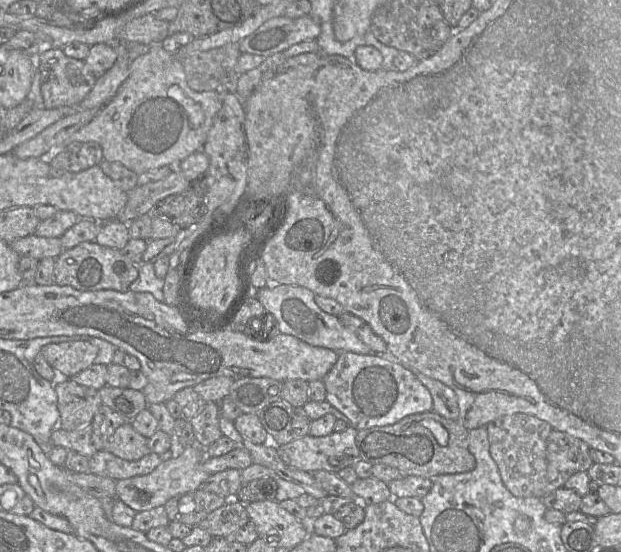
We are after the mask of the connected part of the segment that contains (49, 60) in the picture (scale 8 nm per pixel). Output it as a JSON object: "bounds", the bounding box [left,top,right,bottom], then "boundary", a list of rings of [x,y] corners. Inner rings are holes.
{"bounds":[36,48,97,109],"boundary":[[[42,48],[36,56],[36,62],[40,70],[43,107],[46,109],[78,105],[91,91],[97,79],[84,60],[68,57],[59,48]]]}

